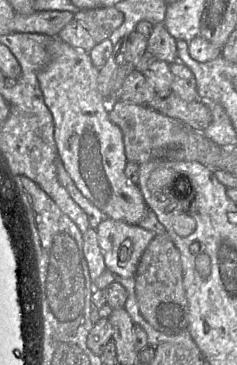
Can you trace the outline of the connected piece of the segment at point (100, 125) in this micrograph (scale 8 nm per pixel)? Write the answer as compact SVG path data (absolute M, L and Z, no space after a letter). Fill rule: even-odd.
M58 35L49 39L48 62L38 73L44 101L52 113L54 139L58 155L76 187L106 218L138 225L149 210L142 193L124 174L127 164L123 133L109 118L109 106L97 88L99 68L92 63L89 53L76 49L61 40Z

